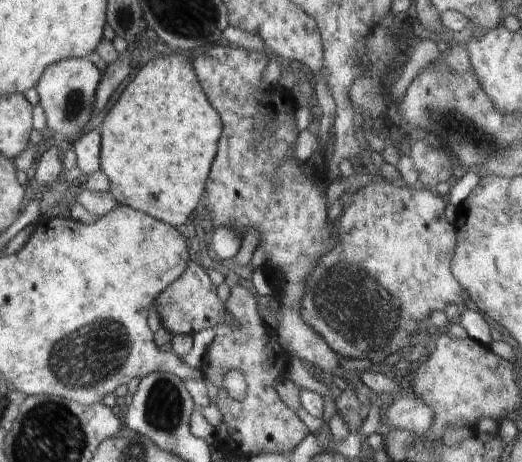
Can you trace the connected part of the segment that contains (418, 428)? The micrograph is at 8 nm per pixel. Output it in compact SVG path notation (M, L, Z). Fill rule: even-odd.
M407 394L398 395L383 418L387 425L396 427L395 430L409 430L422 438L433 426L433 410L429 404Z

